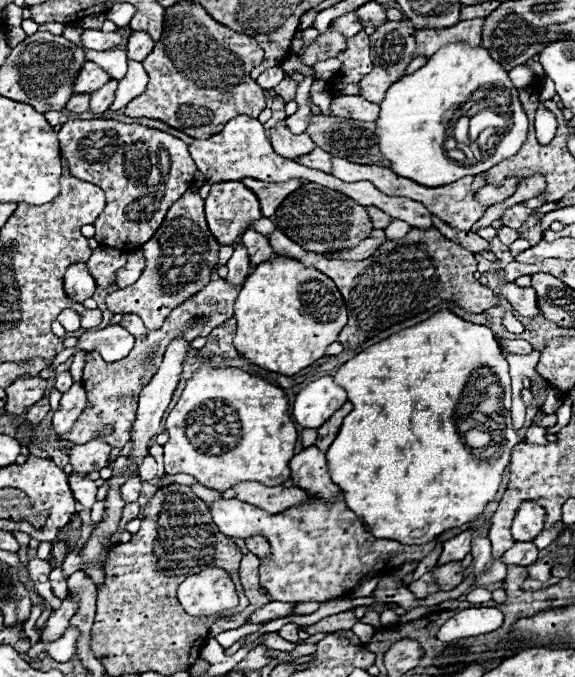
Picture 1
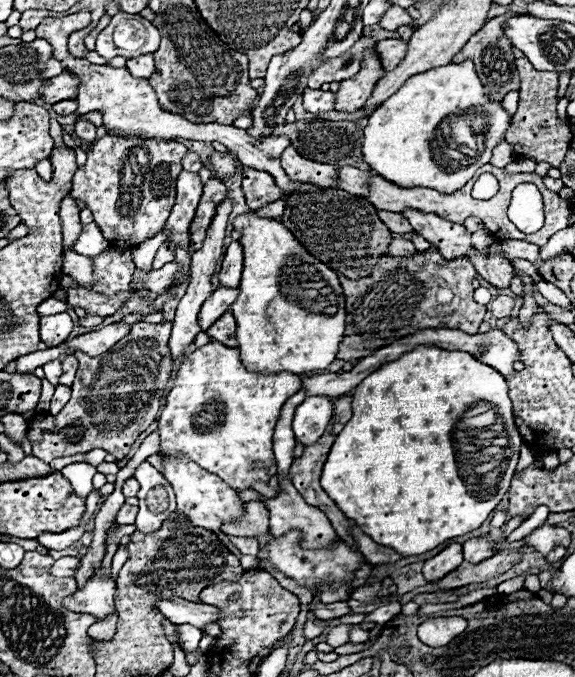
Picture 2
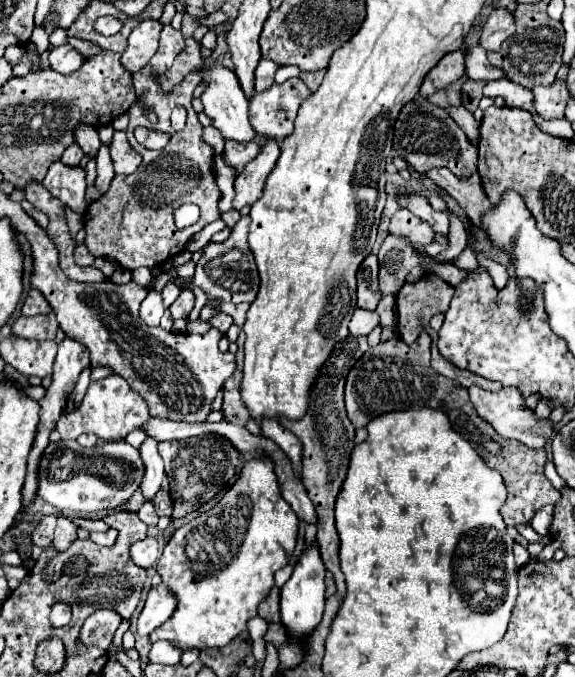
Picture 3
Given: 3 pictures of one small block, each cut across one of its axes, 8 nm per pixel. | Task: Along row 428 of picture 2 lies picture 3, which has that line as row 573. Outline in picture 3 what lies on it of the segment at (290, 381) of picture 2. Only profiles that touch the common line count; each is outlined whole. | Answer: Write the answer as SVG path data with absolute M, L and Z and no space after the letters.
M266 454L248 458L242 464L236 482L222 496L222 500L218 500L214 508L202 512L200 516L178 528L172 540L164 546L156 570L162 576L162 582L172 586L172 590L176 592L178 608L166 624L150 634L150 640L168 640L182 650L218 648L232 642L236 634L246 630L246 622L256 616L260 600L264 600L268 596L268 590L272 590L274 572L288 564L296 546L296 536L298 516L282 498L274 462Z

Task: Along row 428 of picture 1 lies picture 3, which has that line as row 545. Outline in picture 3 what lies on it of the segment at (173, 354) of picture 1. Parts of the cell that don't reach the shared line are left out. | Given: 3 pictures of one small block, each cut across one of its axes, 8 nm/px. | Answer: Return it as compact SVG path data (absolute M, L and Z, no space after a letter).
M144 538L130 546L130 558L136 566L148 568L160 558L160 544L154 538Z

